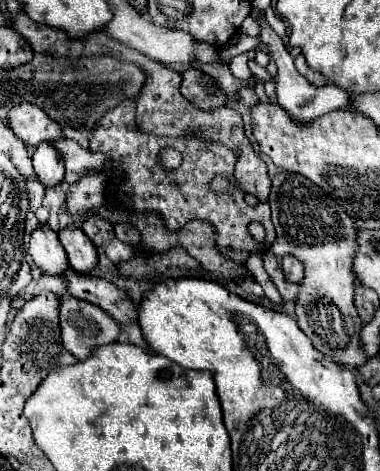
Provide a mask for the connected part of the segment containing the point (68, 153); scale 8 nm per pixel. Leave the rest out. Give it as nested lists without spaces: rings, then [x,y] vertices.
[[[64,138],[64,140],[54,140],[50,144],[56,146],[56,152],[64,158],[68,172],[82,174],[84,170],[100,170],[104,164],[102,154],[92,154],[92,152],[80,148],[80,144],[74,140]]]

